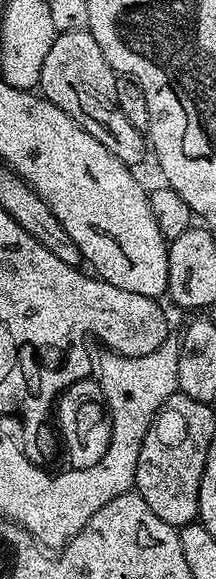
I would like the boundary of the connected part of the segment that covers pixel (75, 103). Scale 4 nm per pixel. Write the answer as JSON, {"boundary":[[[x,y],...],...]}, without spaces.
{"boundary":[[[61,32],[42,65],[38,88],[45,100],[61,108],[70,118],[74,118],[74,122],[78,122],[78,126],[98,138],[98,142],[102,142],[114,158],[123,164],[137,166],[143,162],[144,155],[149,155],[150,148],[145,133],[130,126],[126,114],[122,114],[122,106],[118,106],[117,79],[117,73],[106,62],[91,32]]]}

